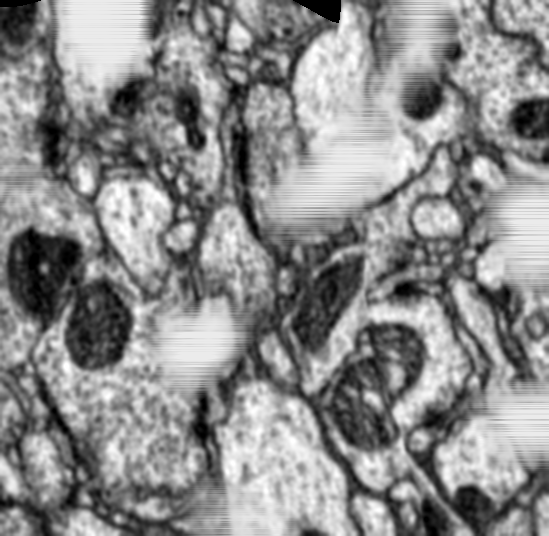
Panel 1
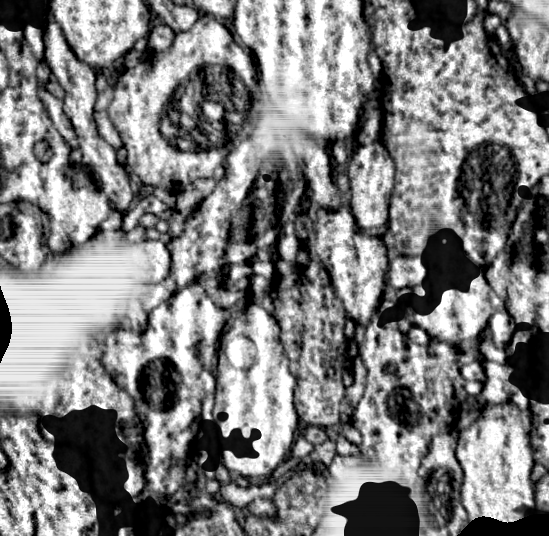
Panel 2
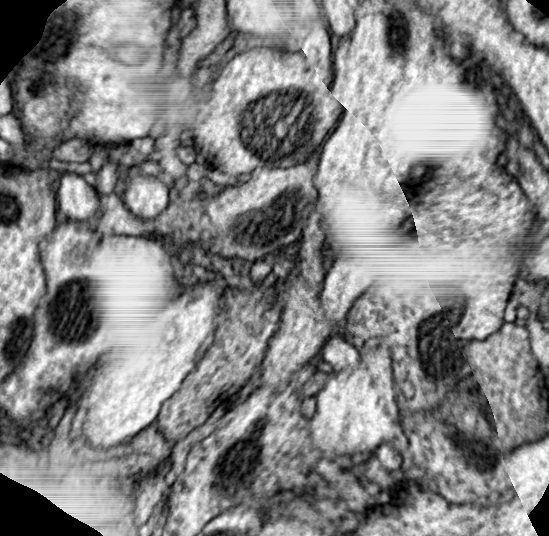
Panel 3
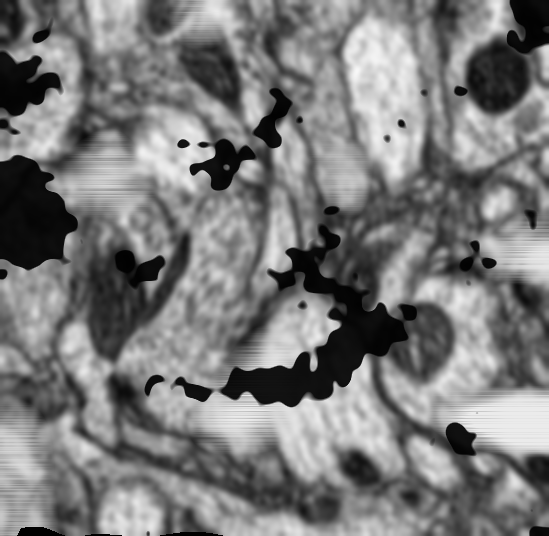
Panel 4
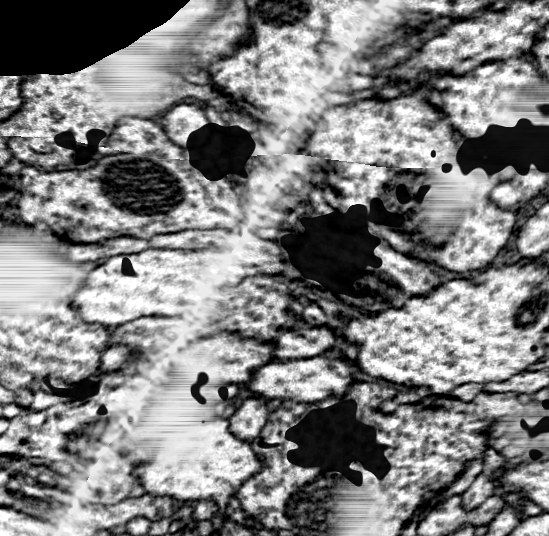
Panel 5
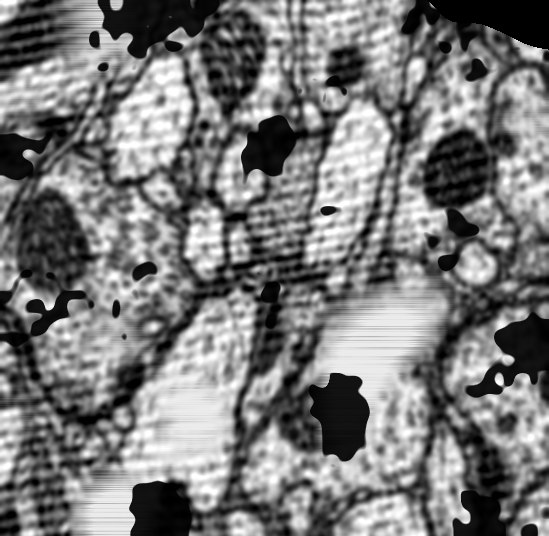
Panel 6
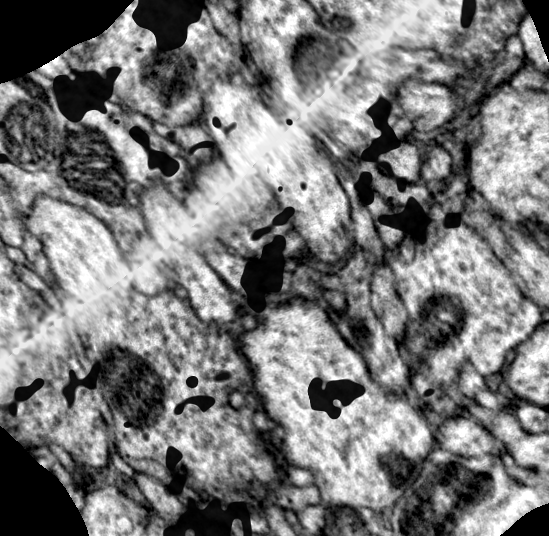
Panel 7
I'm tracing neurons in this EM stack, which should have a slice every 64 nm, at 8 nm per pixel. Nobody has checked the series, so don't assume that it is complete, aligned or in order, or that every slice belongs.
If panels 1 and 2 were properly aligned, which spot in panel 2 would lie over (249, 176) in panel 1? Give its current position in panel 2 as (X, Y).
(336, 331)

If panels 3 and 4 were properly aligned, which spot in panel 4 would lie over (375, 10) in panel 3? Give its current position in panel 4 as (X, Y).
(402, 480)

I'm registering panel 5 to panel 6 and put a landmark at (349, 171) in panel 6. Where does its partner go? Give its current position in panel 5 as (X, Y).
(167, 285)

